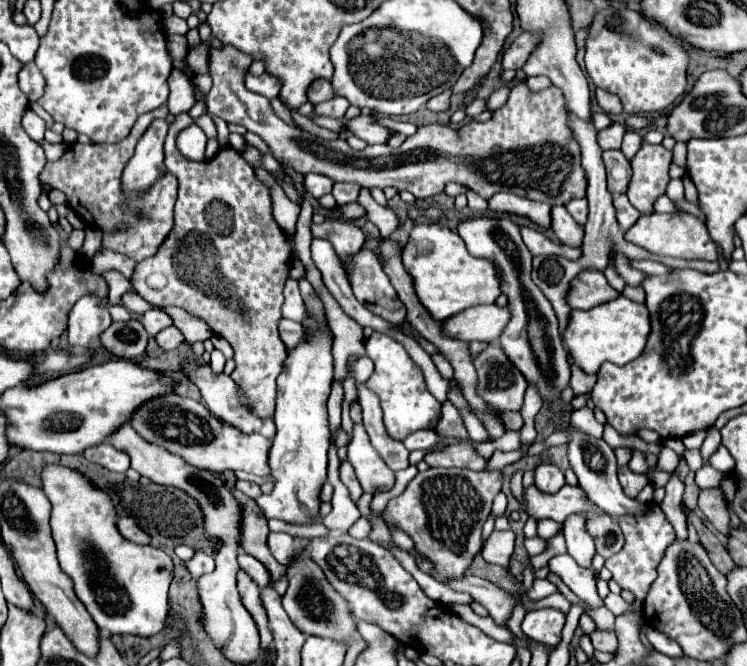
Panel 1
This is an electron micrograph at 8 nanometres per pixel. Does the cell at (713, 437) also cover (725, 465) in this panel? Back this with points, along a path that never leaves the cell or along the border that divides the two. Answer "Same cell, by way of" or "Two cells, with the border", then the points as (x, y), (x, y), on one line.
Two cells, with the border (710, 464), (711, 455), (719, 448), (719, 445), (722, 444)

